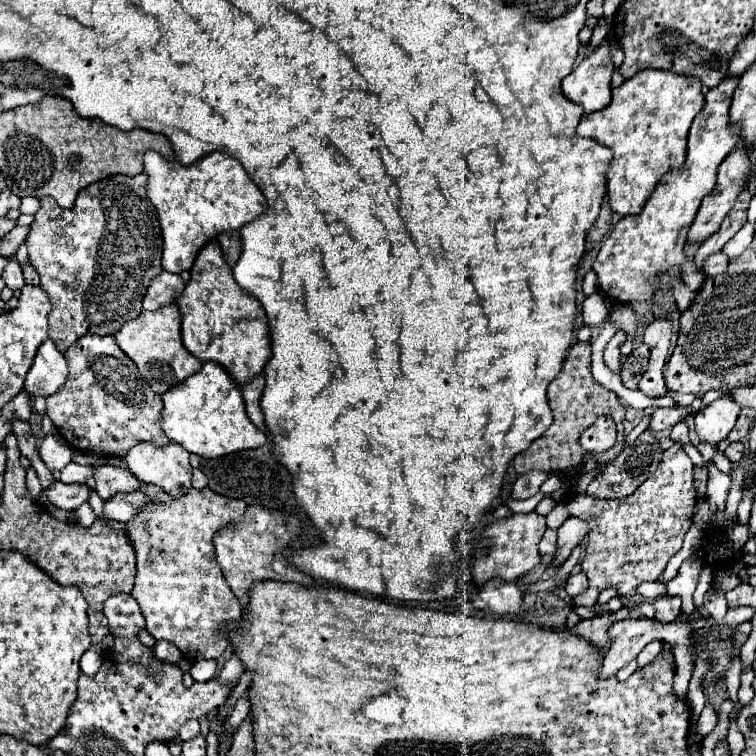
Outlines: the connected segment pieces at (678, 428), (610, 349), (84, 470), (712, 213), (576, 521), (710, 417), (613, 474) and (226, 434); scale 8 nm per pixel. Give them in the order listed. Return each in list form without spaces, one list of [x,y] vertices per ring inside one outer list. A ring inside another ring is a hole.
[[[677,423],[671,429],[671,439],[679,441],[679,443],[689,443],[689,427],[687,427],[687,423]]]
[[[617,331],[615,335],[613,335],[613,339],[607,343],[607,347],[605,347],[605,365],[613,371],[613,373],[621,373],[621,361],[619,361],[619,357],[621,357],[621,345],[623,345],[623,341],[625,341],[625,333],[623,331]]]
[[[69,463],[65,469],[61,469],[61,481],[63,483],[85,483],[89,477],[93,477],[93,467]]]
[[[737,145],[727,155],[727,159],[719,165],[717,185],[711,191],[711,195],[703,197],[699,213],[689,229],[689,235],[687,235],[689,245],[703,243],[707,237],[711,237],[719,229],[725,215],[731,211],[731,207],[743,187],[743,181],[749,175],[747,153],[749,151],[743,145]]]
[[[569,517],[569,519],[557,529],[559,553],[557,553],[557,557],[553,559],[553,563],[561,565],[561,563],[569,557],[571,549],[573,549],[575,545],[579,545],[585,535],[587,535],[587,521],[583,521],[581,517]]]
[[[717,399],[709,403],[693,415],[697,437],[707,445],[717,447],[717,443],[723,441],[735,427],[739,411],[741,407],[733,399]]]
[[[645,429],[631,445],[627,445],[627,447],[619,453],[617,459],[613,459],[611,463],[607,463],[605,471],[601,471],[601,473],[589,483],[585,495],[595,497],[595,499],[621,499],[621,497],[631,495],[645,479],[649,479],[649,477],[655,473],[655,469],[657,469],[657,465],[659,465],[659,461],[661,461],[661,455],[663,455],[663,451],[661,451],[655,435],[651,433],[651,429]]]
[[[203,363],[201,371],[193,373],[181,385],[163,395],[163,433],[169,441],[183,445],[189,453],[213,459],[241,449],[255,449],[267,441],[267,435],[257,429],[245,415],[241,389],[227,369],[219,363]]]

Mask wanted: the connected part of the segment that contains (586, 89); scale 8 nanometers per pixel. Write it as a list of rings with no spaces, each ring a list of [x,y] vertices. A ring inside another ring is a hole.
[[[609,43],[597,47],[575,71],[571,71],[563,83],[563,95],[581,105],[585,113],[599,111],[611,103],[611,75],[613,63],[609,55]]]

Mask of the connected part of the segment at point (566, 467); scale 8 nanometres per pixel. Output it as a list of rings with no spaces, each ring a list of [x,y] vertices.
[[[575,343],[563,363],[561,373],[551,381],[549,389],[547,389],[547,397],[549,397],[549,407],[553,411],[553,423],[551,427],[537,439],[531,443],[531,447],[525,453],[519,453],[513,459],[513,469],[523,475],[527,471],[533,469],[543,469],[543,471],[551,471],[551,473],[559,473],[559,475],[573,475],[567,479],[567,493],[563,495],[561,503],[569,503],[571,497],[577,495],[575,491],[575,479],[581,475],[583,471],[583,459],[591,457],[587,451],[583,451],[583,447],[579,445],[579,435],[583,429],[587,429],[599,415],[603,413],[619,413],[619,435],[617,435],[617,443],[625,441],[625,437],[621,437],[623,433],[623,419],[625,419],[625,407],[621,405],[619,397],[605,389],[603,385],[599,385],[593,375],[591,375],[591,345],[589,343]]]

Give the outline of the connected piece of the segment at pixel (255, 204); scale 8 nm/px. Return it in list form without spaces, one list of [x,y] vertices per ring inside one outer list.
[[[155,151],[145,153],[147,197],[157,209],[163,231],[163,269],[171,273],[189,271],[199,249],[223,231],[241,229],[267,211],[259,187],[243,171],[241,163],[227,153],[213,151],[193,165],[169,161]]]

